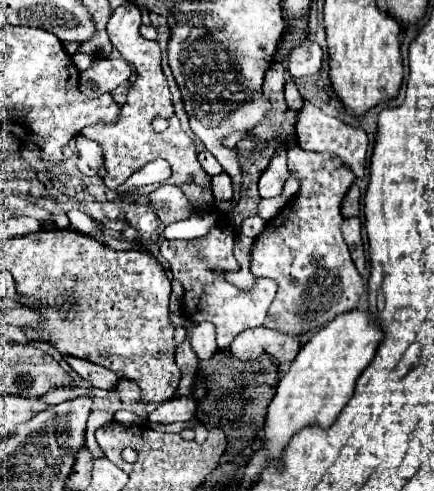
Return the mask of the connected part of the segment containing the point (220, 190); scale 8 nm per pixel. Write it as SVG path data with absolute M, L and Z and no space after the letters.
M216 174L212 176L212 188L214 188L214 198L222 200L222 198L232 198L232 182L228 174Z

